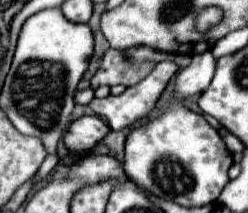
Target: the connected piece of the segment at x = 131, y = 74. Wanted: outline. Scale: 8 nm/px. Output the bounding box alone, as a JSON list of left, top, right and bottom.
[90,50,154,90]

